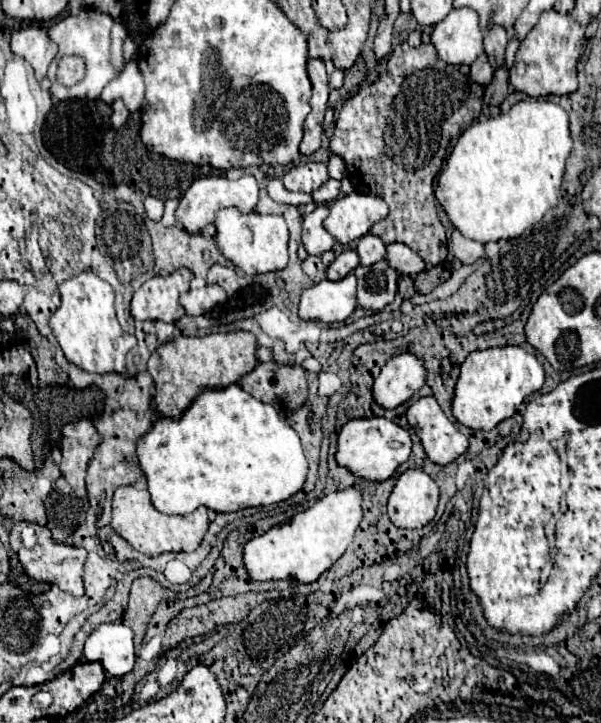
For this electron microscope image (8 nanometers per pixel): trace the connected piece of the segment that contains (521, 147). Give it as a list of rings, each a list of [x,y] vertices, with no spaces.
[[[546,100],[518,102],[510,108],[510,112],[488,120],[476,120],[462,132],[446,162],[446,168],[438,178],[436,198],[454,228],[470,240],[486,244],[518,238],[558,204],[558,192],[570,150],[572,138],[568,132],[568,114],[564,108]]]

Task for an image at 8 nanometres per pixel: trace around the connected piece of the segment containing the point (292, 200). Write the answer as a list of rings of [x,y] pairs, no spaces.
[[[266,176],[266,178],[264,178],[264,184],[266,184],[266,190],[268,190],[270,198],[276,200],[276,202],[280,202],[280,204],[294,204],[294,206],[299,206],[312,202],[311,194],[288,192],[288,190],[282,186],[282,180],[280,180],[280,178]]]

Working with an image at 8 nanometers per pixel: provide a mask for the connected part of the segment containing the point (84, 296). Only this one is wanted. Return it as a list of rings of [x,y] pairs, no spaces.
[[[86,268],[82,274],[60,284],[60,298],[62,304],[52,314],[50,328],[64,350],[66,360],[86,372],[126,374],[126,354],[136,346],[136,338],[126,334],[116,318],[112,286]]]

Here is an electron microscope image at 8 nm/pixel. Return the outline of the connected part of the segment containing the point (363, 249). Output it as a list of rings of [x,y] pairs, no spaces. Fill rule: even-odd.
[[[366,234],[364,238],[360,238],[356,250],[358,250],[362,266],[372,266],[372,264],[380,262],[380,258],[384,258],[384,254],[386,254],[384,242],[374,234]]]

